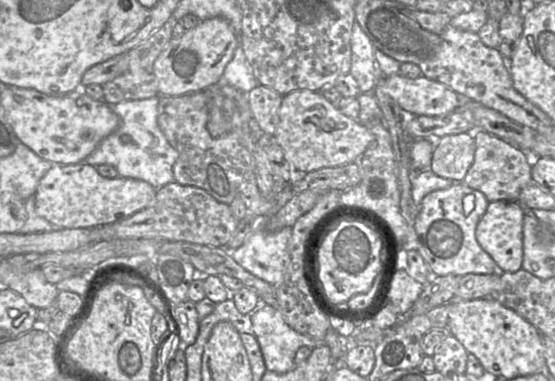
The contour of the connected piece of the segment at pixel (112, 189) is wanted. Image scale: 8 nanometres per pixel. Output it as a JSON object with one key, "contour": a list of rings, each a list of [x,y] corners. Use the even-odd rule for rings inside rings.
{"contour":[[[80,162],[54,164],[41,178],[34,199],[40,217],[60,228],[77,229],[99,227],[127,218],[148,207],[155,196],[156,189],[145,181],[120,176],[104,178],[95,166]]]}

